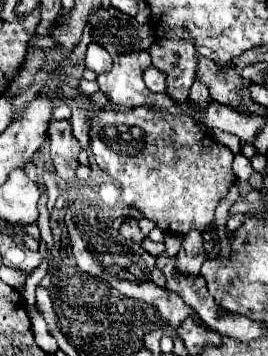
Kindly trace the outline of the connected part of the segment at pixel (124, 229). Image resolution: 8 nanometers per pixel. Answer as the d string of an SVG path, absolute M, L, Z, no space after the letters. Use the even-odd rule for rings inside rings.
M132 218L125 219L119 232L123 237L130 237L134 243L142 243L142 241L144 241L144 237L142 237L142 231L140 231L140 227L138 227L138 221L134 219L134 223L130 223L130 221L128 221L129 219Z

